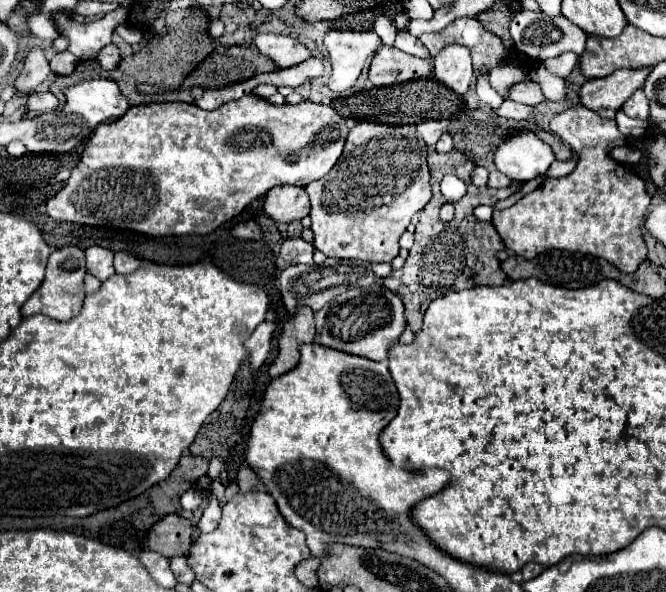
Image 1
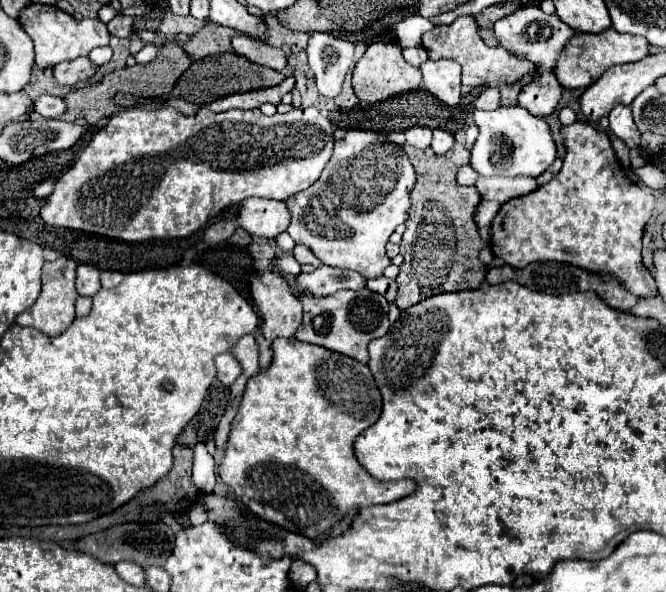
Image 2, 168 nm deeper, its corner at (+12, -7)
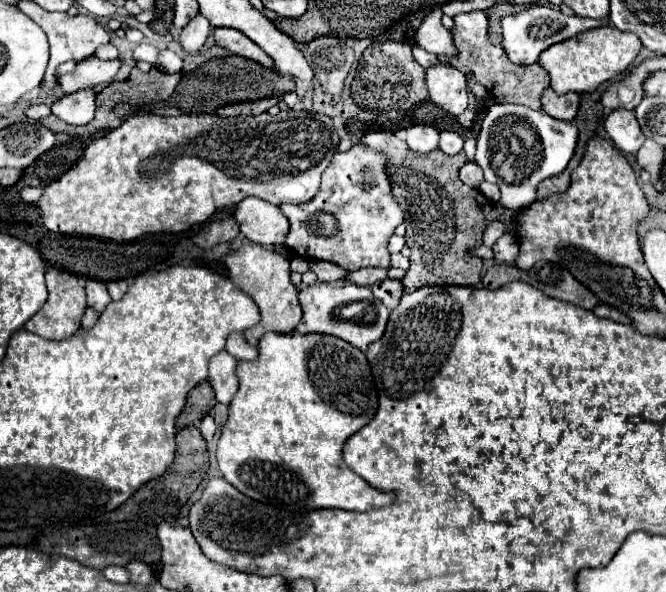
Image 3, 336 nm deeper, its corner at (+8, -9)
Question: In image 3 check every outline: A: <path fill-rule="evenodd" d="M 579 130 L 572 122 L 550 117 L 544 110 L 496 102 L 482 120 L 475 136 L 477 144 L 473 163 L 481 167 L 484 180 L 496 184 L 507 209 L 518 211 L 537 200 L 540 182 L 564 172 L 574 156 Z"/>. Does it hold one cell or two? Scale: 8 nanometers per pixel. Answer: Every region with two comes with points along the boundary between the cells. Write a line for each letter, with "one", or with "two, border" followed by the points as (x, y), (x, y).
A: one

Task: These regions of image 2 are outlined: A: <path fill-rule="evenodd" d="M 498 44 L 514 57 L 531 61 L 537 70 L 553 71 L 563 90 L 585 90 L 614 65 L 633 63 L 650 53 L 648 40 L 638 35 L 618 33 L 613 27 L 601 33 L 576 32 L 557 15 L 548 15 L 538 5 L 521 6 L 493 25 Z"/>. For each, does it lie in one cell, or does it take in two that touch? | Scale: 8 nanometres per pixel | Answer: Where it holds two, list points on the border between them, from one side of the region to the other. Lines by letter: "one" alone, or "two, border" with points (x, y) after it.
A: two, border (577, 32), (559, 51), (553, 70)

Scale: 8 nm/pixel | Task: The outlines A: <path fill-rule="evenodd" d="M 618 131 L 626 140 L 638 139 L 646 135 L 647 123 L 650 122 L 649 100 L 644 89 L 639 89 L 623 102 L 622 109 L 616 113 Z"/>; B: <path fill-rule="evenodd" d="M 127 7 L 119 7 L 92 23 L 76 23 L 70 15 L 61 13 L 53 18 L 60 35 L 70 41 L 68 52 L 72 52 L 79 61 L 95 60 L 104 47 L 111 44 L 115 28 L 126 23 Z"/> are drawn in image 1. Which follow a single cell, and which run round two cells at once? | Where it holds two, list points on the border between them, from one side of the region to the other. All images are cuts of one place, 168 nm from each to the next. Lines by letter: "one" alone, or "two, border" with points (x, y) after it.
A: two, border (621, 110), (632, 118), (642, 119), (647, 122)
B: one

